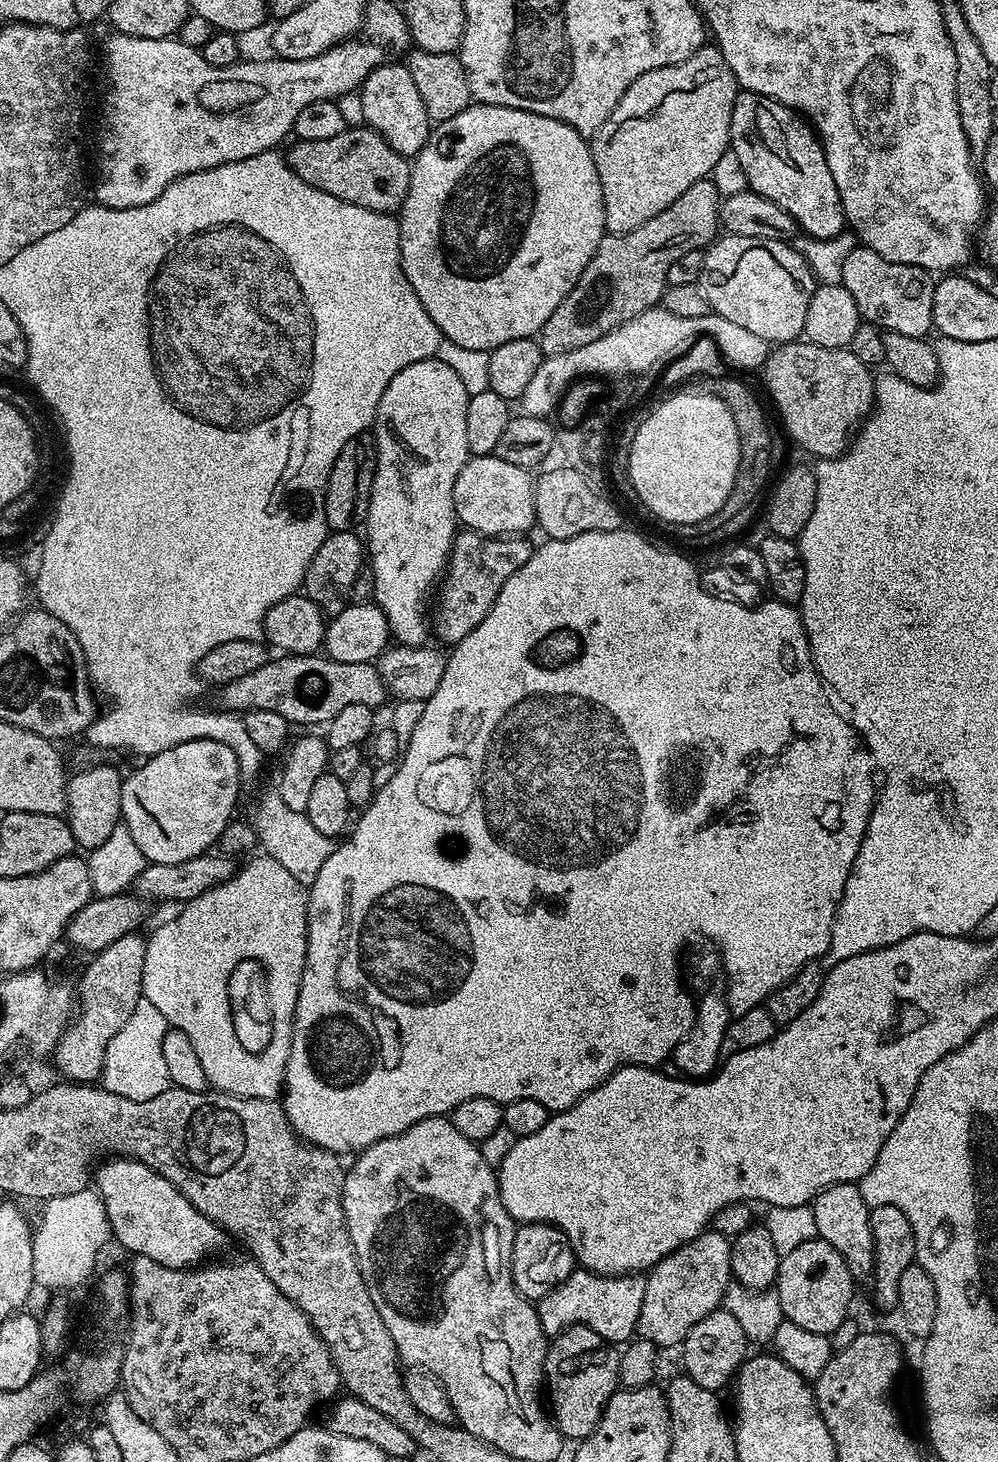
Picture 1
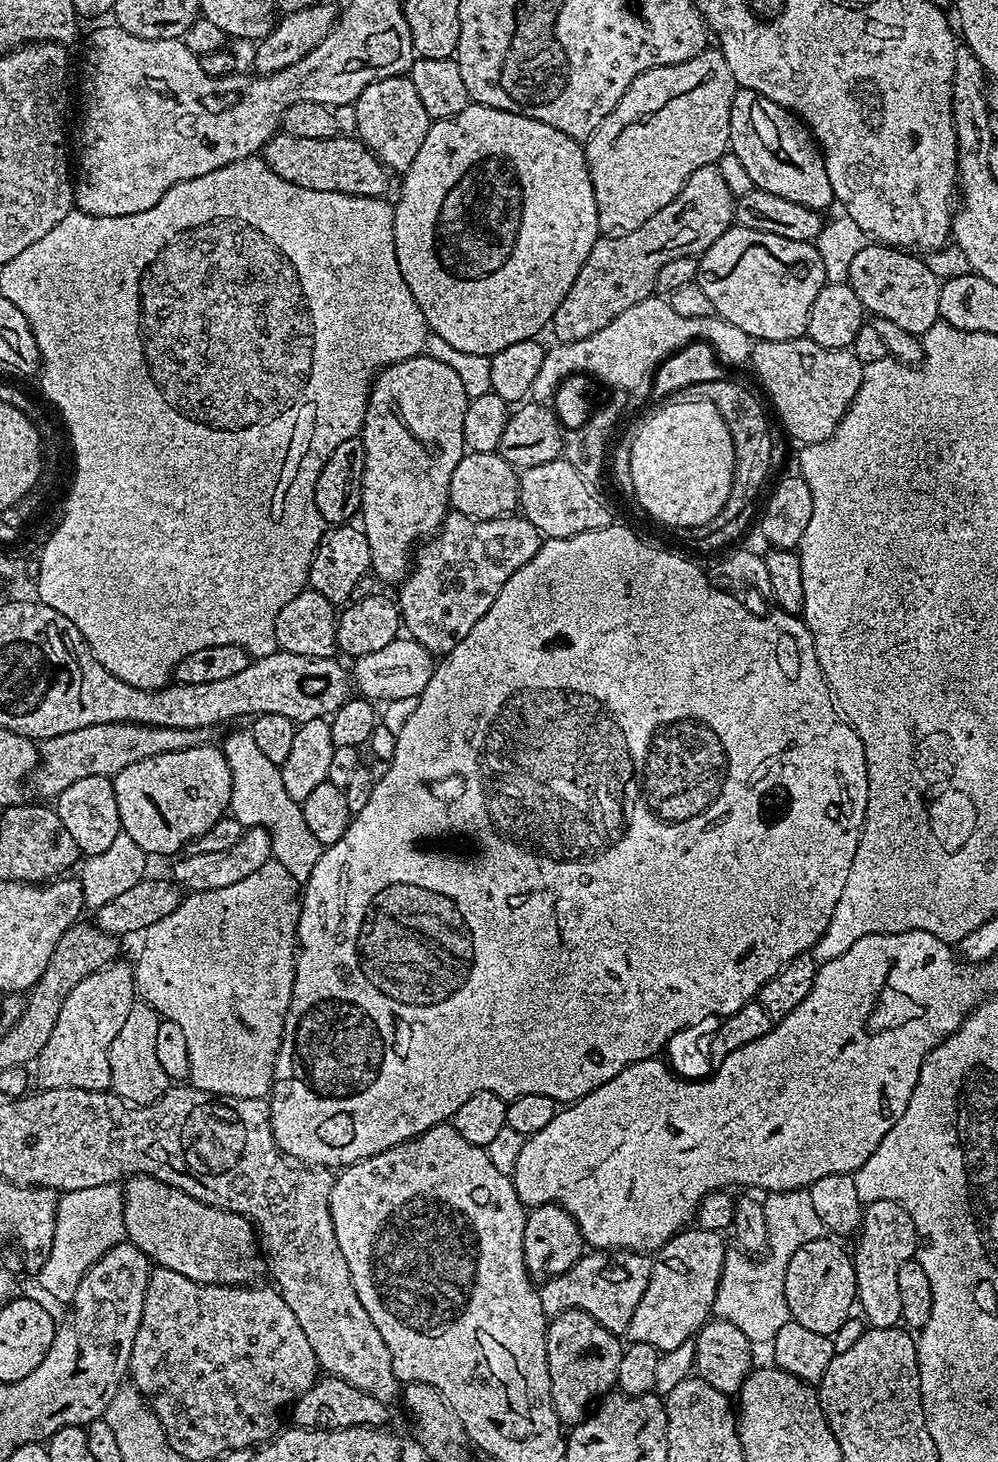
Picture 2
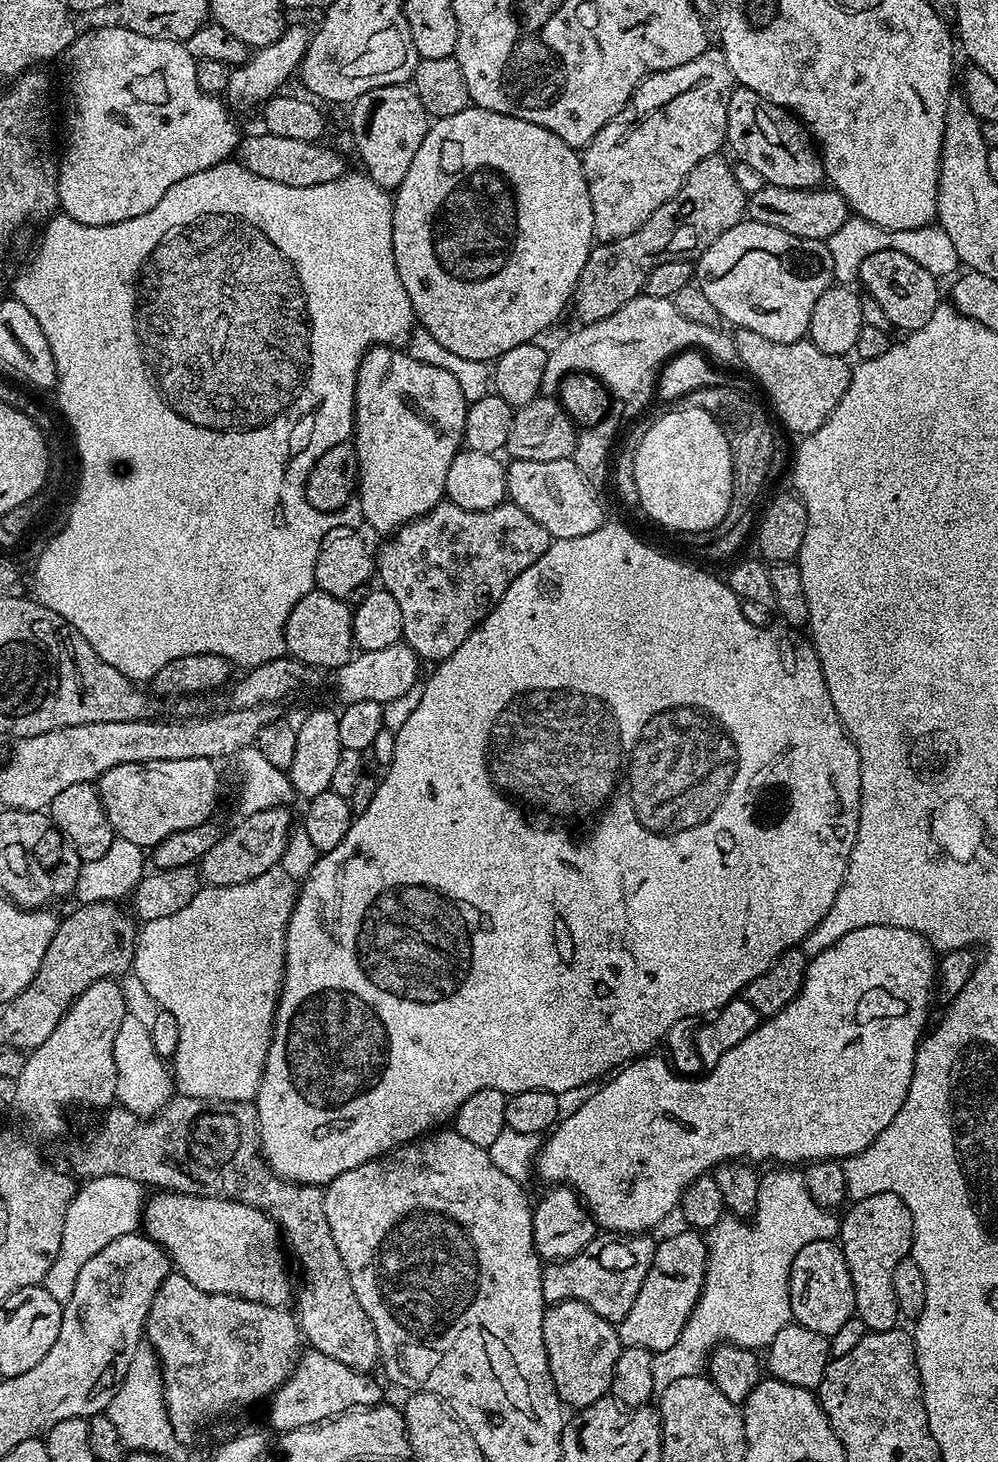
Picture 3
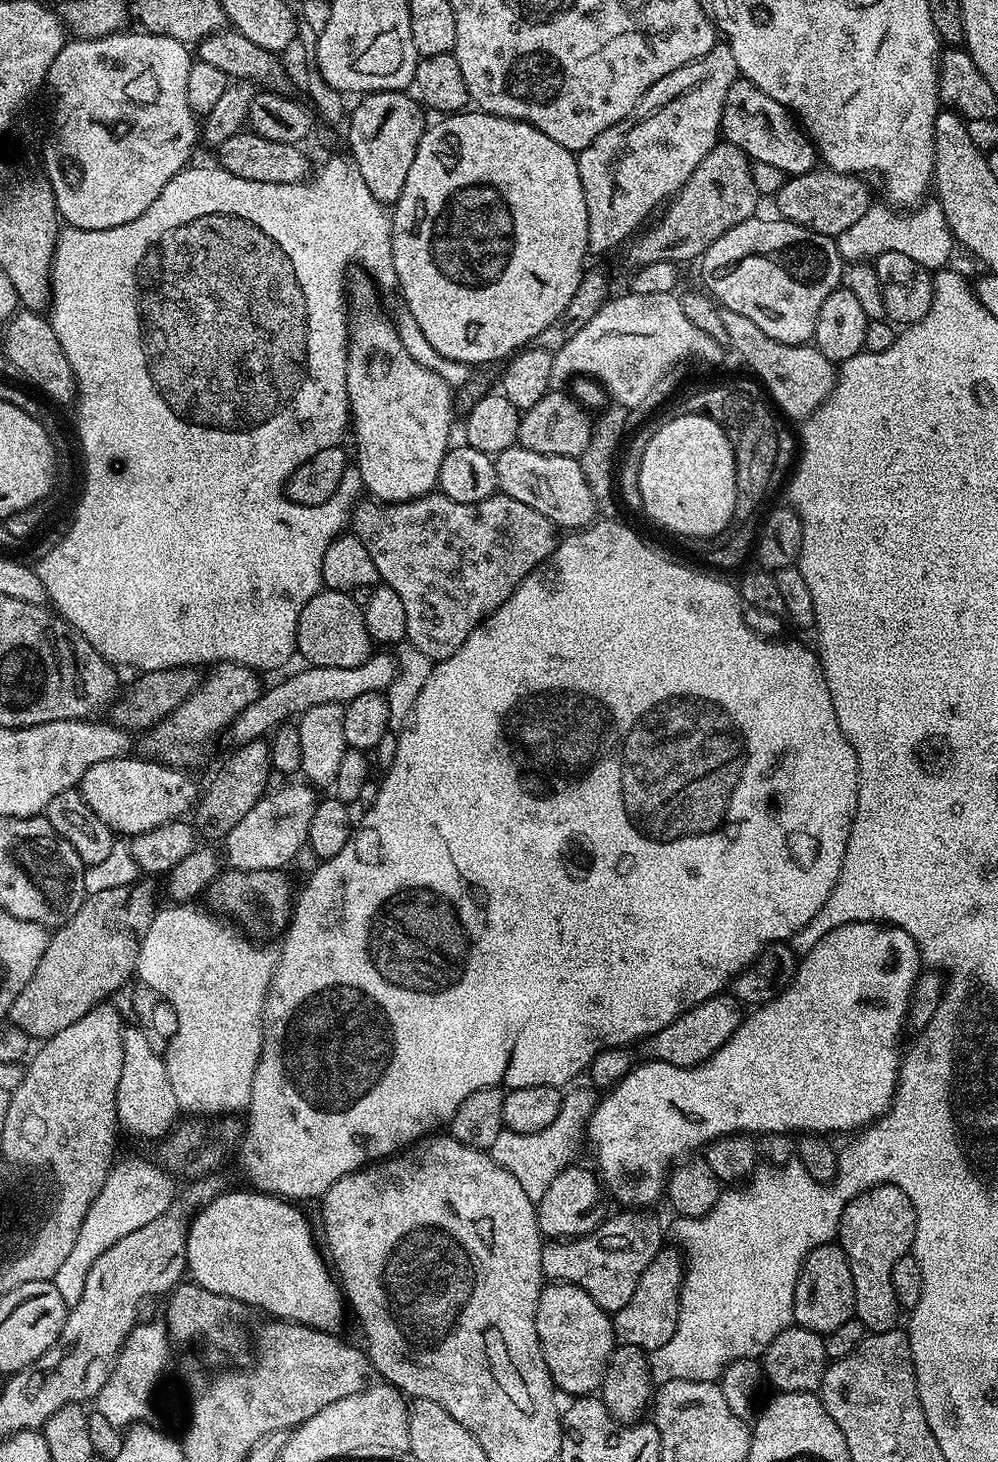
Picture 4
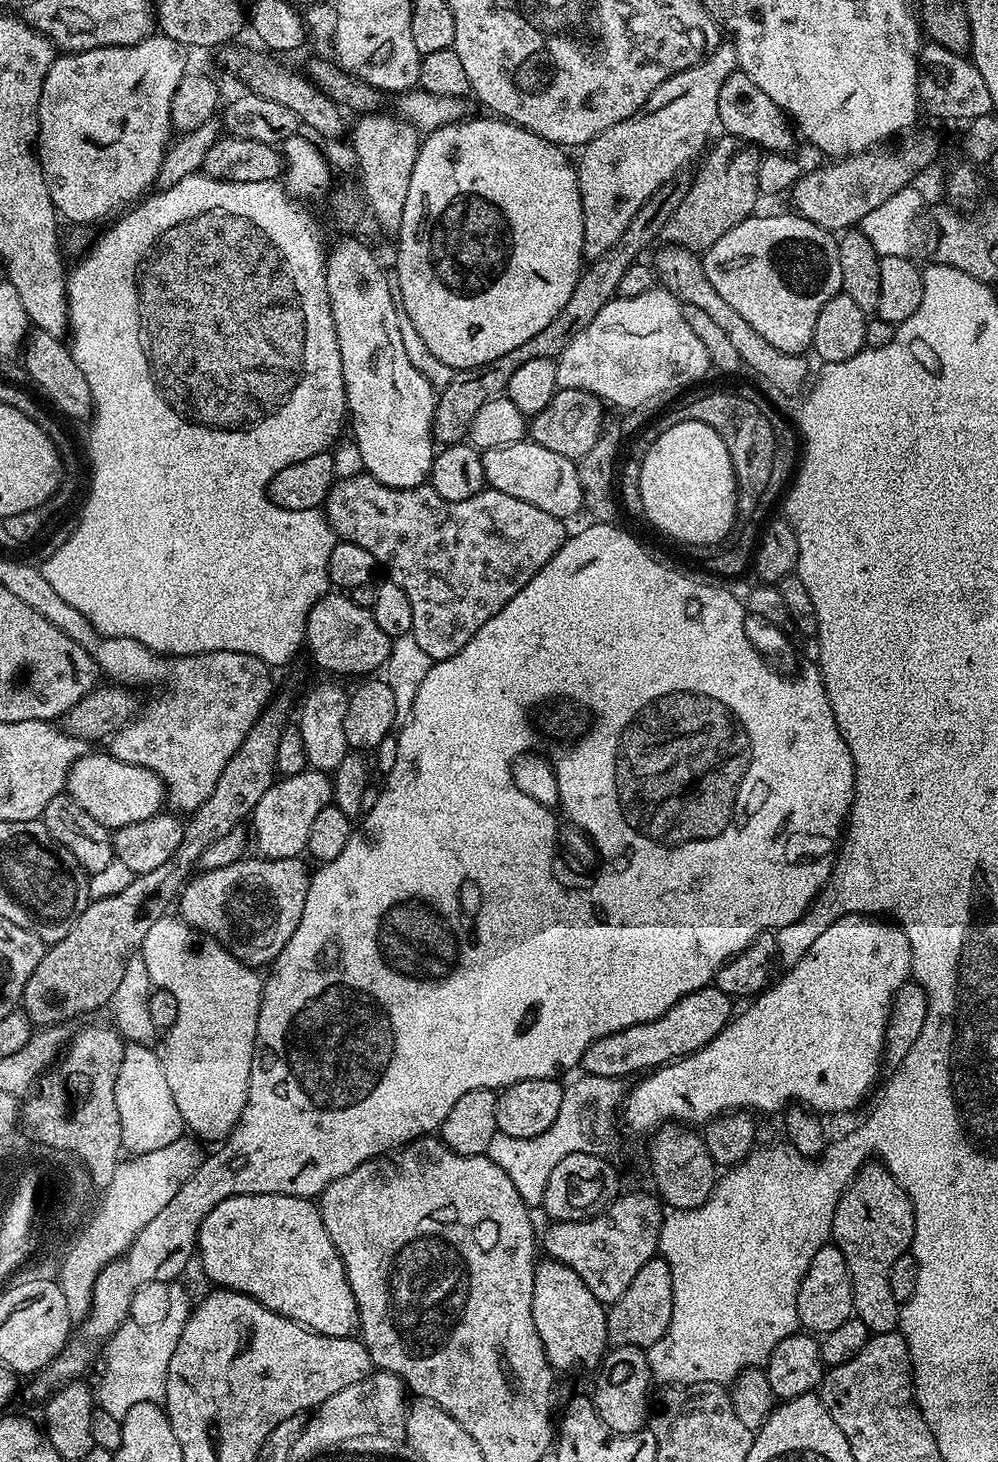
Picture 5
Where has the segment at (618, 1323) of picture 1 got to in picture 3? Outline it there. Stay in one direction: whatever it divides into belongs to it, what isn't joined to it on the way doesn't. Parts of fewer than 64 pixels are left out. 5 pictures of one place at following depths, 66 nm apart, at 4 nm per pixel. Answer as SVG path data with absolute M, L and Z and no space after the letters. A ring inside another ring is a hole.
M597 1234L581 1252L574 1254L569 1260L557 1260L545 1263L540 1273L540 1277L542 1278L542 1294L545 1301L548 1304L557 1304L560 1300L577 1300L586 1306L590 1306L590 1310L594 1310L594 1314L598 1314L602 1318L613 1322L619 1322L623 1316L630 1314L630 1306L634 1306L634 1298L638 1298L638 1290L642 1290L642 1282L646 1282L646 1274L650 1270L650 1262L654 1262L657 1241L655 1239L651 1240L652 1238L648 1234Z

